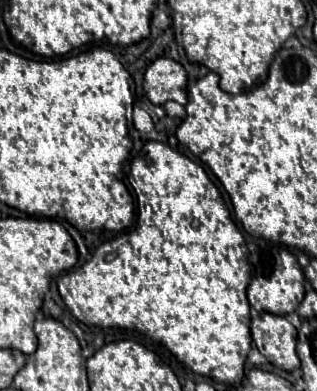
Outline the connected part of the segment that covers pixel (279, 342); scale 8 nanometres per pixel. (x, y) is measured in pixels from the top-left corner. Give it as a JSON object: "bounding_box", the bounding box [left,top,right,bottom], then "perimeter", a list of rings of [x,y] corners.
{"bounding_box":[250,313,300,371],"perimeter":[[[258,313],[252,317],[250,331],[258,351],[274,367],[280,367],[284,371],[294,371],[300,367],[300,359],[296,355],[296,329],[286,317]]]}

